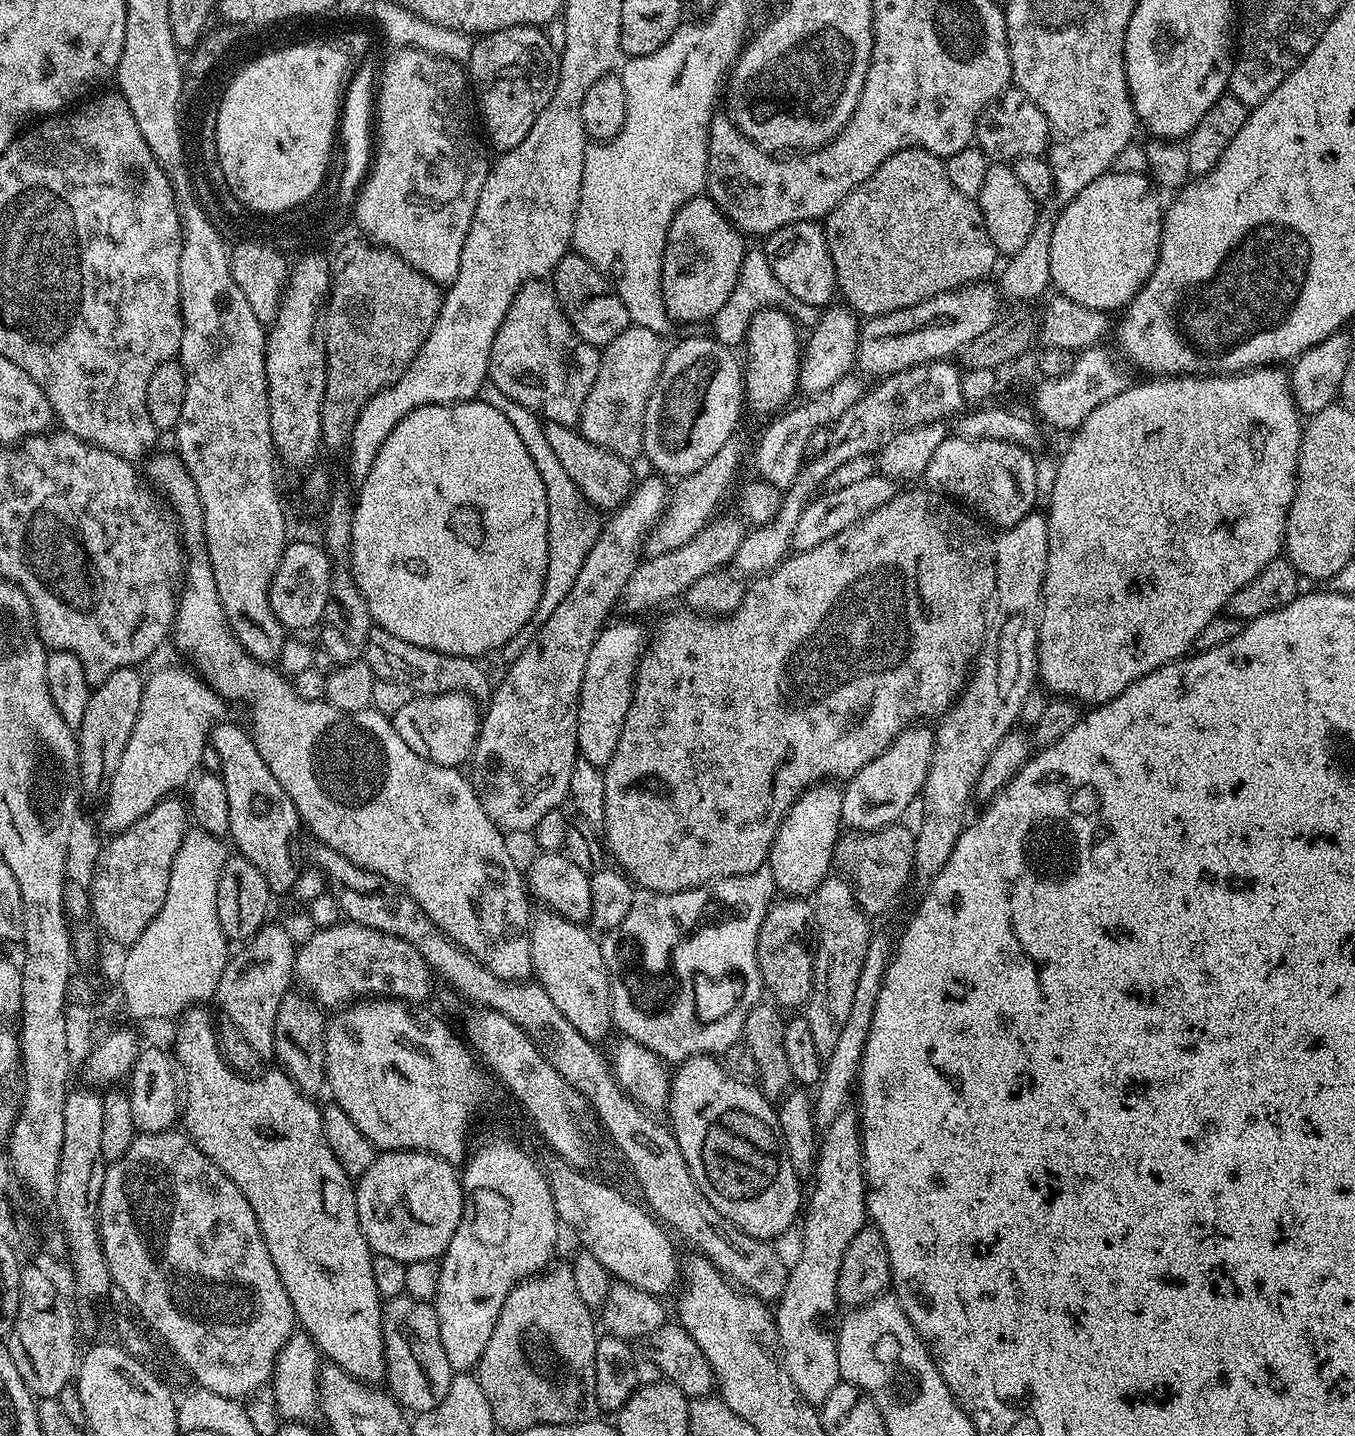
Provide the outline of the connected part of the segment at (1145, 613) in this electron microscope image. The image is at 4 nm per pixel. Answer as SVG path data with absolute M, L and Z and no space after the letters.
M1265 366L1262 368L1249 368L1246 372L1238 372L1235 376L1166 376L1163 378L1145 379L1145 384L1133 383L1125 392L1118 394L1118 398L1110 398L1110 402L1102 402L1086 422L1082 422L1080 428L1071 433L1072 441L1068 449L1063 450L1060 457L1061 465L1058 469L1058 480L1054 485L1052 499L1047 501L1046 515L1048 517L1048 561L1046 562L1046 574L1044 575L1044 590L1040 606L1040 637L1036 643L1036 670L1039 683L1049 693L1060 698L1071 698L1084 706L1095 706L1105 704L1114 699L1126 686L1138 682L1146 674L1158 670L1171 660L1179 660L1181 656L1189 655L1190 649L1195 645L1198 634L1205 628L1210 618L1221 615L1225 611L1229 598L1234 590L1242 590L1266 562L1277 559L1284 547L1284 527L1288 521L1288 511L1292 505L1292 499L1296 493L1296 467L1298 466L1298 454L1300 453L1300 438L1302 435L1302 413L1297 408L1290 387L1290 376L1280 366Z

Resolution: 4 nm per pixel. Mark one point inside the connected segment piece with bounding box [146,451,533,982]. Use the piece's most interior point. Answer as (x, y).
(359, 788)

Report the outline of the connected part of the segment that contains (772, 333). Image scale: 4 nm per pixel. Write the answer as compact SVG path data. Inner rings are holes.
M780 306L764 308L753 314L746 335L748 364L746 360L743 365L744 398L749 409L776 414L789 403L787 400L792 395L797 395L802 340L796 337L796 330L798 324Z

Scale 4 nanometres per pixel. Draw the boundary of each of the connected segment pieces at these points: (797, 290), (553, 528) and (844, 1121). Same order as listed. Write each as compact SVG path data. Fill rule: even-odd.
M803 220L782 226L763 241L762 249L778 282L794 298L816 308L833 303L832 295L835 297L838 289L823 223Z
M489 378L484 380L479 387L477 401L488 406L493 406L494 410L499 410L510 426L517 431L519 438L525 443L526 450L538 467L547 496L547 564L546 578L543 580L542 597L539 598L538 606L529 621L531 629L538 629L544 625L557 610L559 603L570 594L571 587L577 581L578 571L582 568L586 554L589 553L600 533L598 524L590 518L589 505L582 497L579 489L567 472L564 471L558 457L551 449L544 430L543 421L536 413L507 397L502 390L495 386Z
M852 1106L844 1108L827 1128L816 1153L816 1170L811 1181L812 1197L807 1197L802 1212L804 1241L800 1257L788 1270L786 1290L774 1308L776 1329L780 1339L780 1355L790 1382L798 1386L798 1394L813 1406L830 1398L830 1390L841 1384L835 1331L824 1329L824 1316L838 1308L838 1270L842 1270L842 1254L858 1230L866 1227L866 1185L864 1182L864 1145L860 1139L860 1117Z

